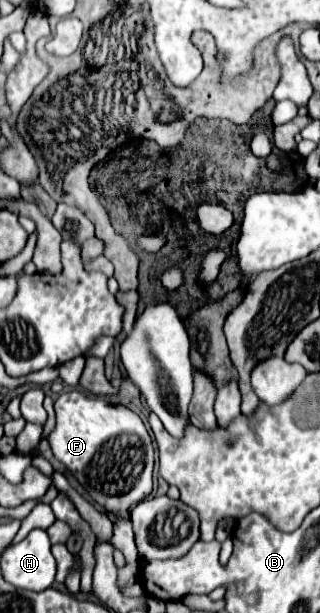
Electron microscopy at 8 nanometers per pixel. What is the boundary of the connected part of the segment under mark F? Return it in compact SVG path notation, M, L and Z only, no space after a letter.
M77 389L61 393L57 397L55 413L57 413L57 425L47 435L51 451L53 451L55 459L61 461L69 469L69 473L83 485L83 489L89 491L93 501L97 501L103 509L117 515L117 523L113 525L113 537L109 541L113 547L121 549L125 559L127 559L127 567L119 569L117 581L135 581L139 555L137 555L135 541L133 541L129 507L143 501L151 493L151 471L153 471L153 445L151 445L151 437L145 429L145 423L131 409L127 409L123 405L111 405L99 397L89 397L87 393L77 391Z

